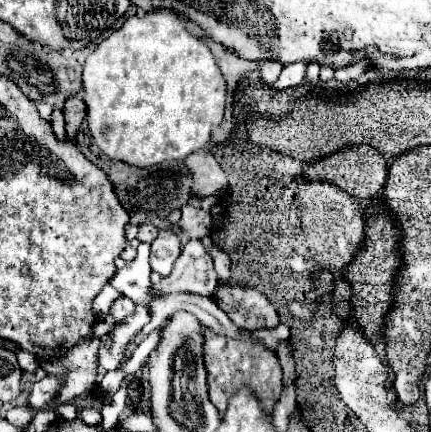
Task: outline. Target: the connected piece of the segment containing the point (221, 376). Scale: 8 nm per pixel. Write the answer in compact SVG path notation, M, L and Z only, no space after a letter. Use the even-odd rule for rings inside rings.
M205 329L203 335L205 335L203 353L205 353L207 373L209 373L209 393L211 393L211 401L215 401L221 415L227 409L229 397L243 385L251 385L259 395L263 409L267 409L267 413L273 413L271 407L275 405L275 401L283 391L283 369L279 365L277 355L263 343L249 339L247 331L241 331L239 339L223 337L211 329Z

